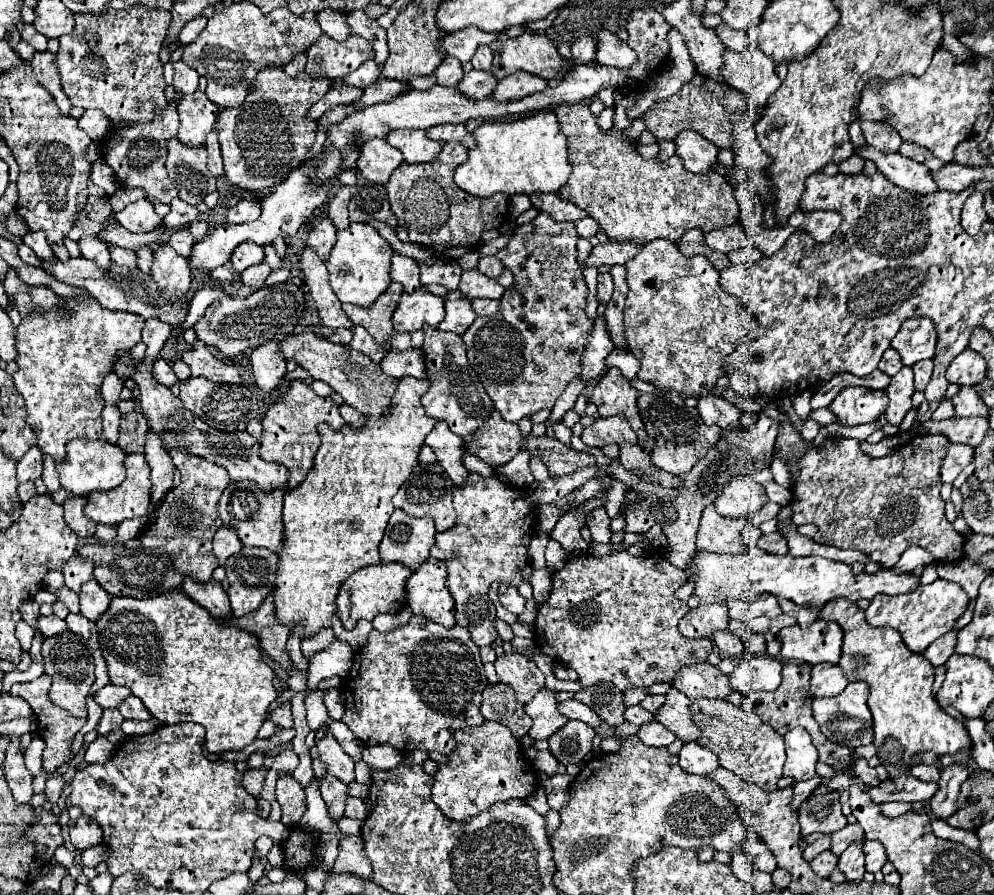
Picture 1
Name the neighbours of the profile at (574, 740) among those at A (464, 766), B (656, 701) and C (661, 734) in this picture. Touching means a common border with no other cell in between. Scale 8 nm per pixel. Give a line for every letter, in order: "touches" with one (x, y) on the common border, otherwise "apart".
A: apart
B: apart
C: apart

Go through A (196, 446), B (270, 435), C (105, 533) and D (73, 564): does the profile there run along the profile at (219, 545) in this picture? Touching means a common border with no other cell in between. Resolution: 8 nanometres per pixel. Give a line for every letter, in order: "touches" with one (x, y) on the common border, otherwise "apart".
A: apart
B: apart
C: apart
D: apart

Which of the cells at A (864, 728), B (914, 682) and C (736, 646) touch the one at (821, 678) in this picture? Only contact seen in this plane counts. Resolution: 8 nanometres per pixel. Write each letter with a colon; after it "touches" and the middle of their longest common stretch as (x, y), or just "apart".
A: touches (834, 695)
B: touches (843, 673)
C: apart

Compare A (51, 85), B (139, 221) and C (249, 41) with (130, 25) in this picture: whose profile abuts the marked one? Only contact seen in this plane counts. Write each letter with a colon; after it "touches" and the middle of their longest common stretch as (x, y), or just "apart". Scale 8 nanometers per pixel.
A: touches (60, 82)
B: apart
C: apart

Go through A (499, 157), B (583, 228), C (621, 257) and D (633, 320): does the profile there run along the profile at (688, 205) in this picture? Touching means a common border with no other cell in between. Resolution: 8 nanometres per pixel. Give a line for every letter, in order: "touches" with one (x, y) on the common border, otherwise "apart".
A: touches (567, 147)
B: touches (595, 220)
C: touches (627, 240)
D: touches (659, 238)

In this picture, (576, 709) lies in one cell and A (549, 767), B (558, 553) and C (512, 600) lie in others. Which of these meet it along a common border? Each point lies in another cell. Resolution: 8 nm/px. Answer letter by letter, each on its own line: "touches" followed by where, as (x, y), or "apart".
A: apart
B: apart
C: apart

